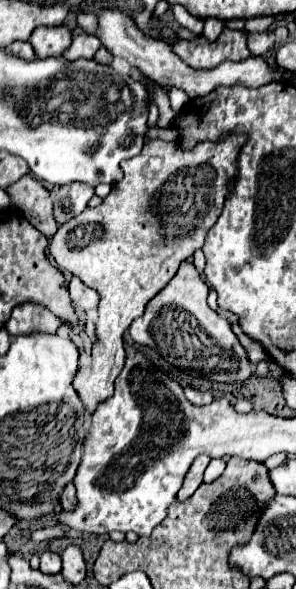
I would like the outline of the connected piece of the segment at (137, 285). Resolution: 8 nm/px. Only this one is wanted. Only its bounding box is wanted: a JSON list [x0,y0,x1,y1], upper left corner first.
[48,136,246,412]

